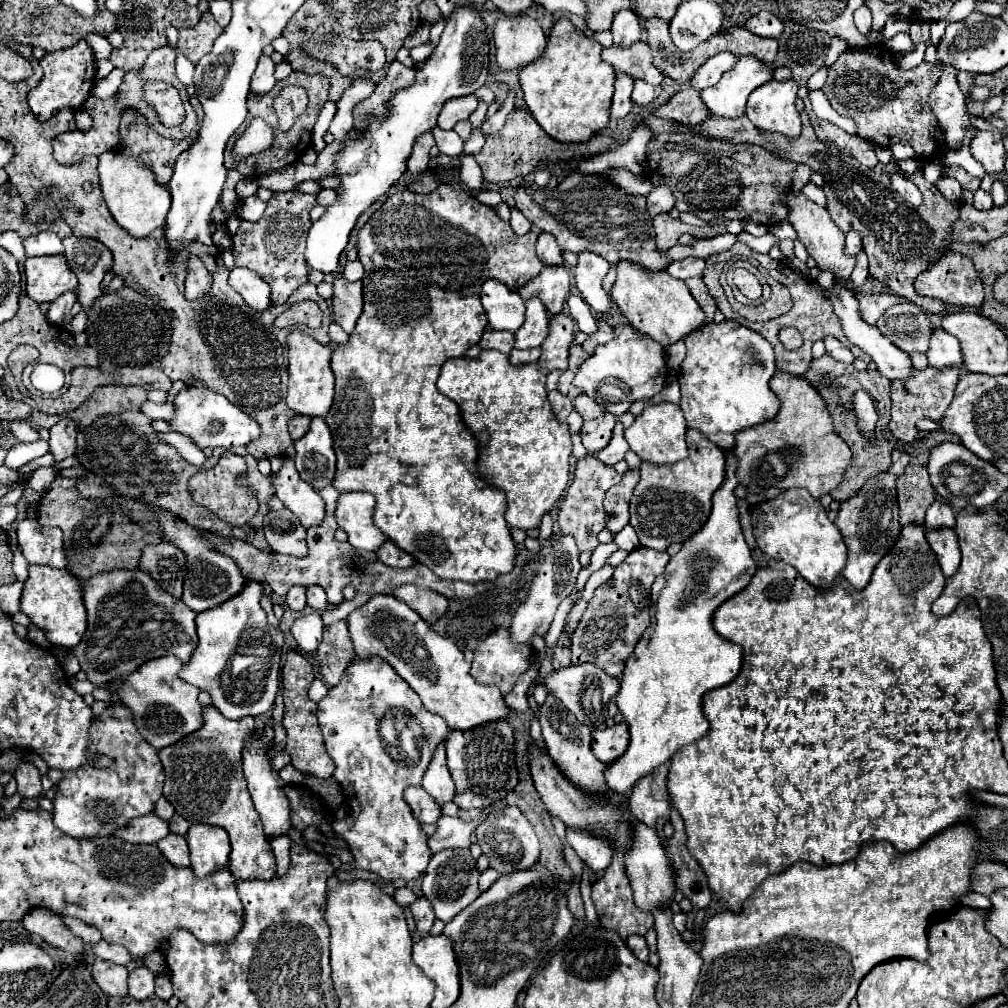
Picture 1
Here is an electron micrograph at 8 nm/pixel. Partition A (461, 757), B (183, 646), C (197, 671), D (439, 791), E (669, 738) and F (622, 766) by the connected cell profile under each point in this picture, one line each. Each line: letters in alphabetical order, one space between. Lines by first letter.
A
B
C
D
E F

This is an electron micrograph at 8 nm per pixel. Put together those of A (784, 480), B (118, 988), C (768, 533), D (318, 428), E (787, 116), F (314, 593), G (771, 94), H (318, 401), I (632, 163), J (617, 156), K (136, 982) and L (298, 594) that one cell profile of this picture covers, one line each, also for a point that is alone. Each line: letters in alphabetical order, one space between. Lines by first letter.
A
B
C
D
E G
F
H
I J
K
L

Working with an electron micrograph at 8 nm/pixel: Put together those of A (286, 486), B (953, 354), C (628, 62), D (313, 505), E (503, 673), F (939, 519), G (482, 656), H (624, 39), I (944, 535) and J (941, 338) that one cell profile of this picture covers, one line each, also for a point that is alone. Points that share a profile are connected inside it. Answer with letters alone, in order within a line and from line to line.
A D
B J
C
E G
F
H
I

